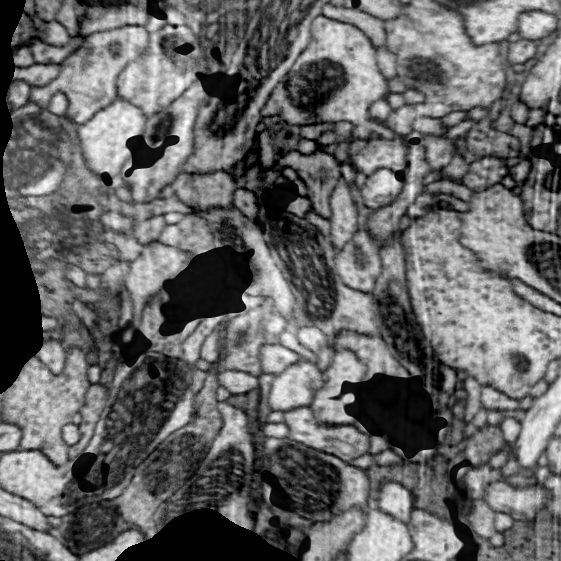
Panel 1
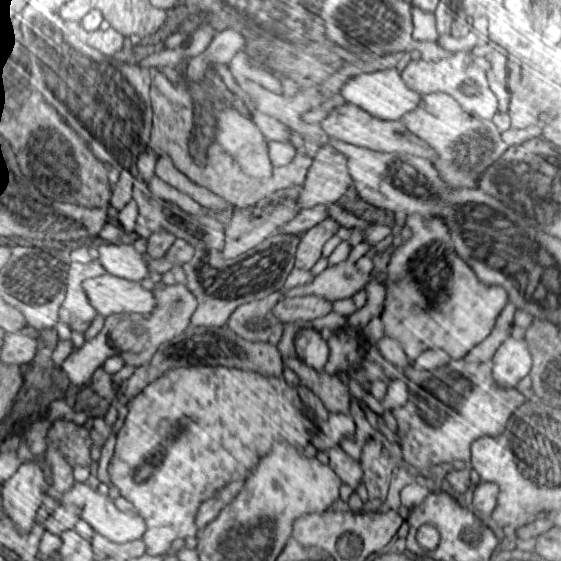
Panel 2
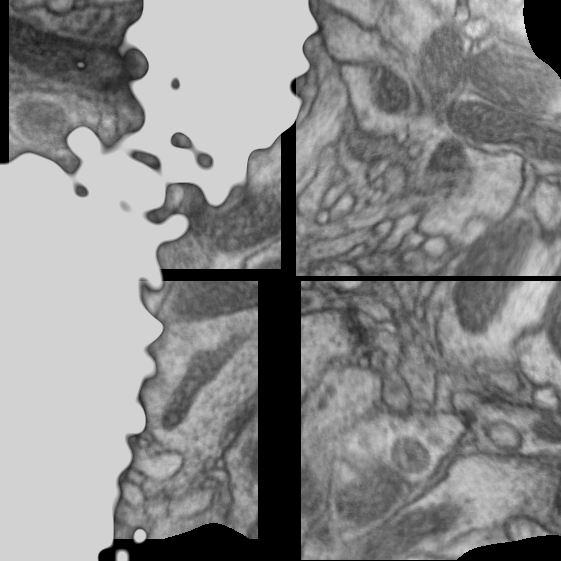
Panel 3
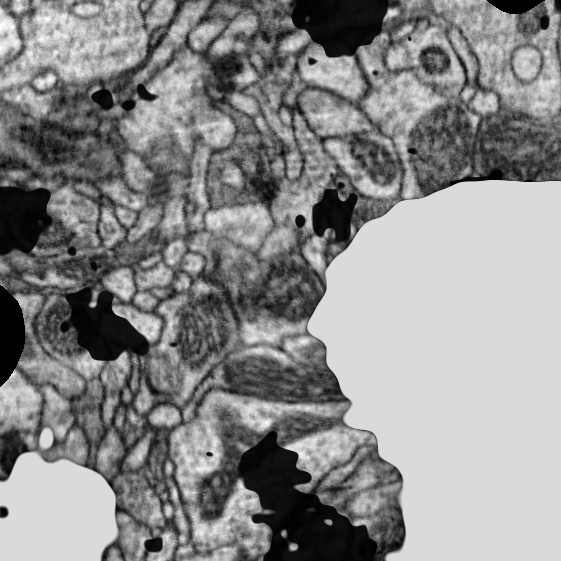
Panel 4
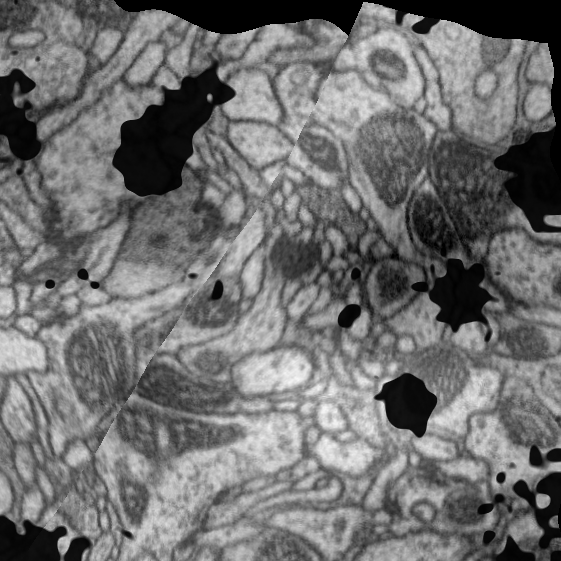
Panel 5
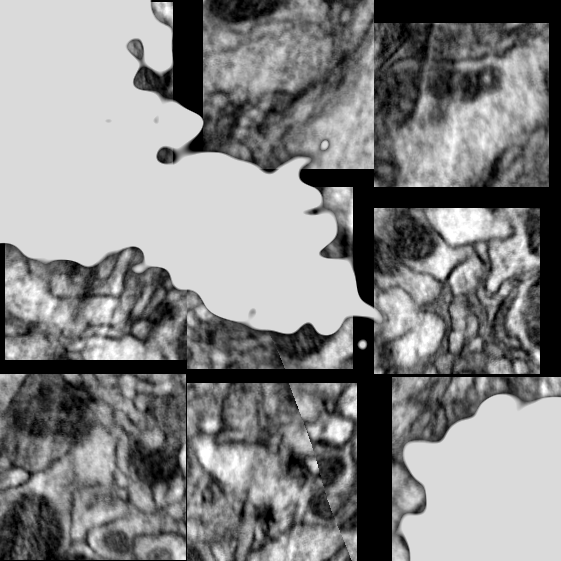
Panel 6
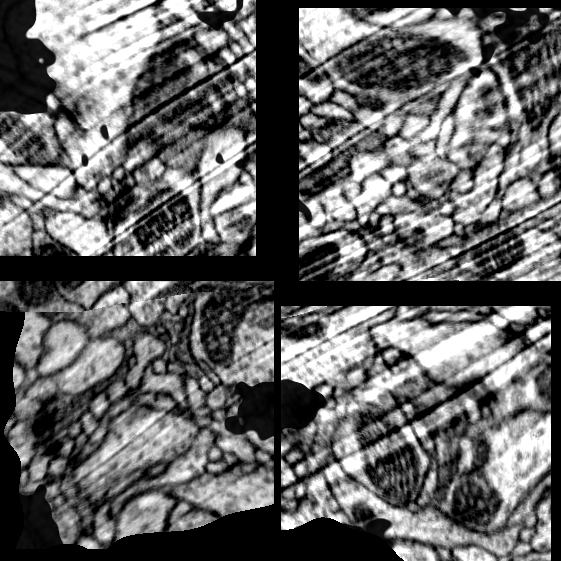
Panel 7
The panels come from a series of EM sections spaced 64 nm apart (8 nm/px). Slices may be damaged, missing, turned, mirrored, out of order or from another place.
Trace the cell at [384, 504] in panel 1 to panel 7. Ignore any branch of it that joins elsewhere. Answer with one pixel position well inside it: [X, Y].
[65, 343]

